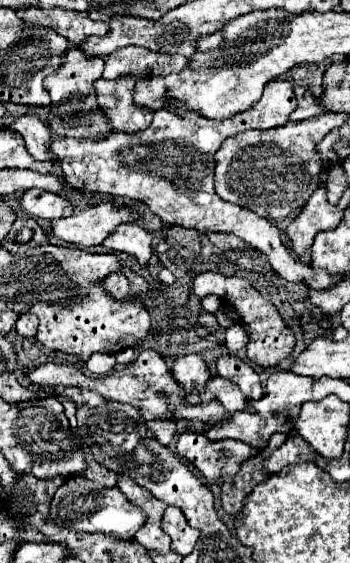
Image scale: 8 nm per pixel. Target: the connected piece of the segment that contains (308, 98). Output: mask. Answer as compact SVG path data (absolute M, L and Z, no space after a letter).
M296 86L294 92L296 92L296 96L298 96L298 108L290 114L290 120L292 120L292 122L300 122L300 120L306 120L306 118L320 116L320 114L328 112L322 104L318 104L316 96L314 96L310 90L306 90L306 88L302 88L302 86Z

